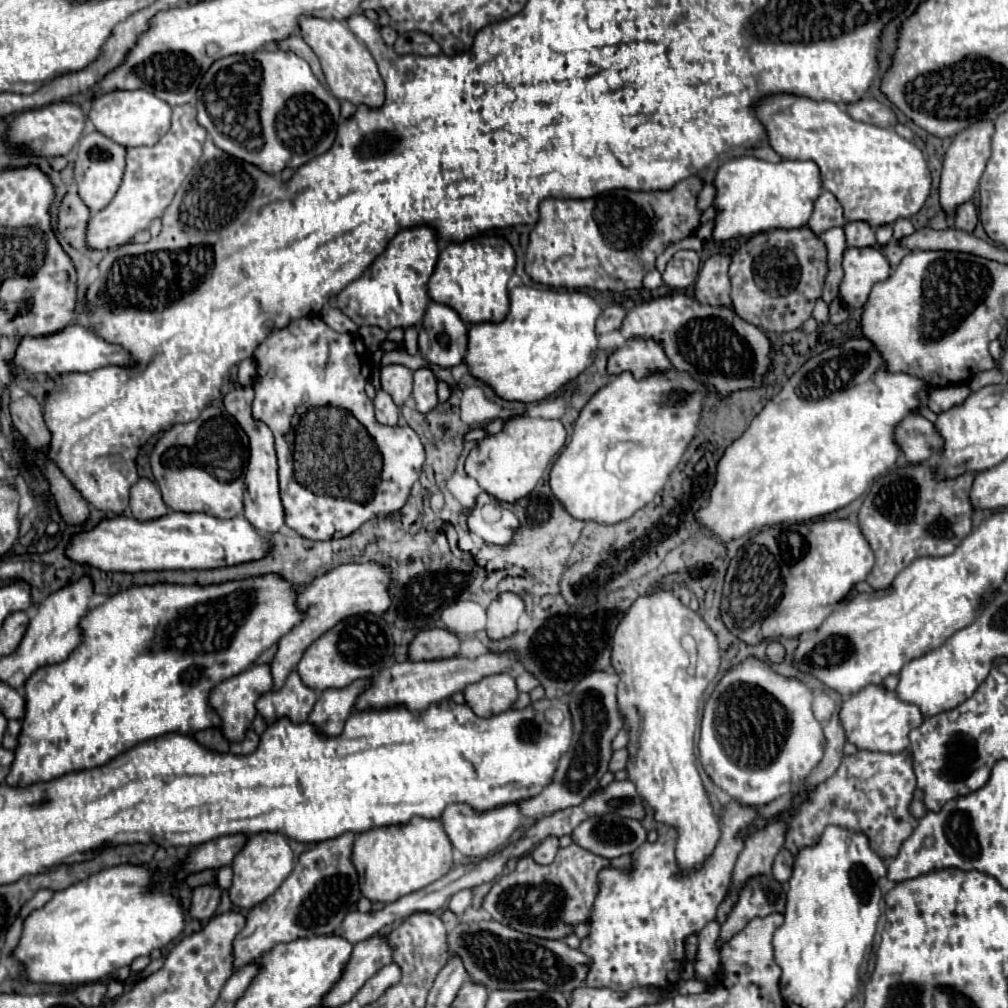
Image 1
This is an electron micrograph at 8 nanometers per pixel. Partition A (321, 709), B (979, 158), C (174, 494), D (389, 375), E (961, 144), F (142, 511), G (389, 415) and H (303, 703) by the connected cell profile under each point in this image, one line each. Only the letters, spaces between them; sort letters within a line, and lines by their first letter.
A
B E
C
D
F
G
H

